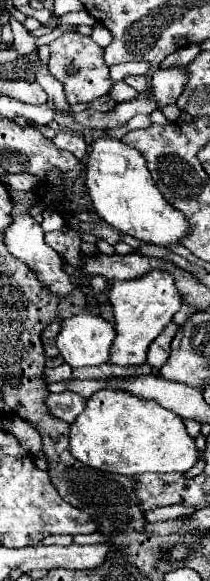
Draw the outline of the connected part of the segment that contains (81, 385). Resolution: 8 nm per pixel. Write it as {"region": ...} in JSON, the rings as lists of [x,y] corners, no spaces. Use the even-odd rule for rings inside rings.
{"region":[[[73,379],[68,382],[59,382],[48,385],[48,390],[51,393],[60,393],[64,391],[72,391],[80,394],[85,399],[88,399],[95,392],[105,389],[107,384],[103,380],[78,380]]]}

